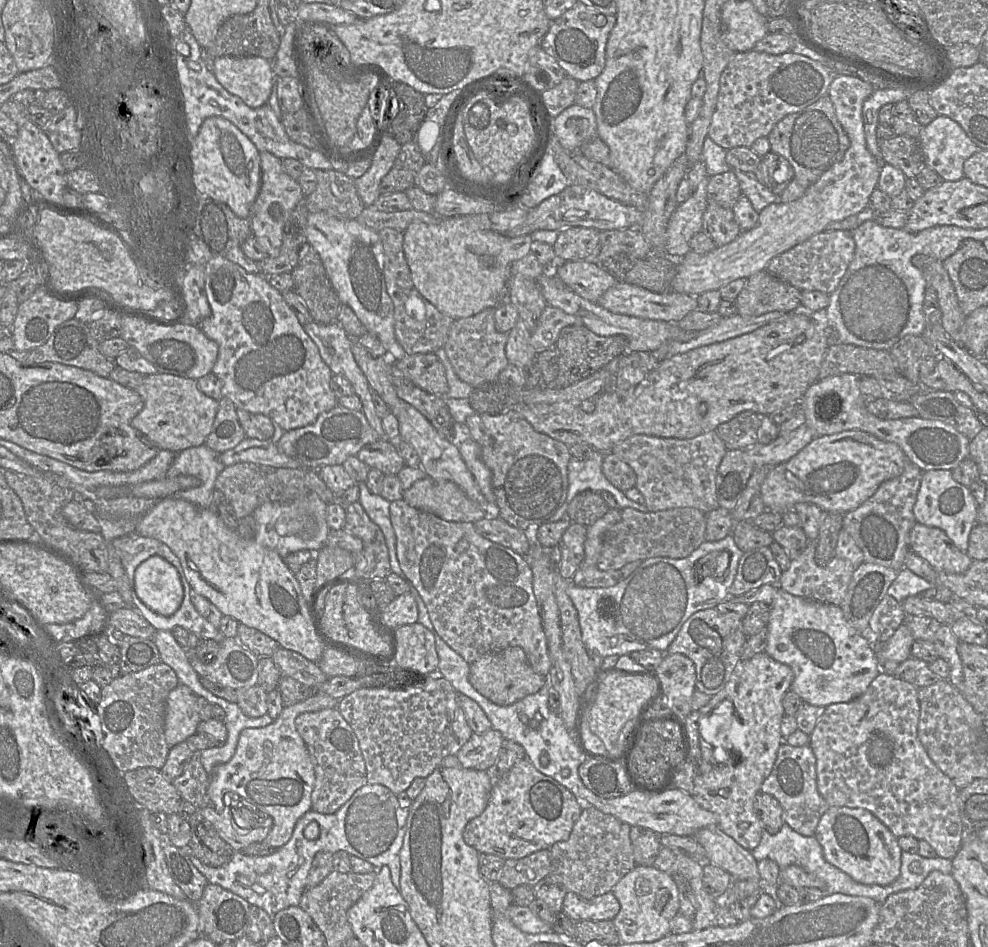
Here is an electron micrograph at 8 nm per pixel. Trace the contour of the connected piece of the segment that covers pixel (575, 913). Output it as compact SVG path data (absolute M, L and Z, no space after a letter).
M567 892L562 905L562 912L576 922L613 920L619 911L620 903L612 892L592 899Z

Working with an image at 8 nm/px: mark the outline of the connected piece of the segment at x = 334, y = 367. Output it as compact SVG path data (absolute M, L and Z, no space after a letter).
M313 320L312 322L304 325L303 328L318 347L322 360L330 368L332 374L341 375L349 380L353 387L354 394L357 395L362 402L362 412L364 413L370 426L380 438L385 438L382 419L378 417L373 402L374 392L371 390L364 373L358 366L352 353L352 339L337 322L331 324L320 324Z

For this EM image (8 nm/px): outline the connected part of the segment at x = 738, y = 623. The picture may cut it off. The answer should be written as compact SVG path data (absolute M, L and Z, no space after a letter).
M716 608L697 611L683 624L676 638L664 654L683 654L693 661L696 668L696 689L714 696L728 683L736 664L741 660L747 641L742 620L721 614Z

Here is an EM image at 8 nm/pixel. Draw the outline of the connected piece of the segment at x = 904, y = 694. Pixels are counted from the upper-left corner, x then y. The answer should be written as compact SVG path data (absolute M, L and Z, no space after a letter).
M880 671L871 682L864 694L846 702L826 706L824 714L818 719L810 736L810 747L816 757L817 788L820 795L829 807L864 808L874 814L891 832L899 838L913 836L916 839L927 841L936 852L937 856L952 859L963 843L963 823L959 811L959 789L930 759L925 748L918 738L918 722L920 717L919 689L893 674Z

